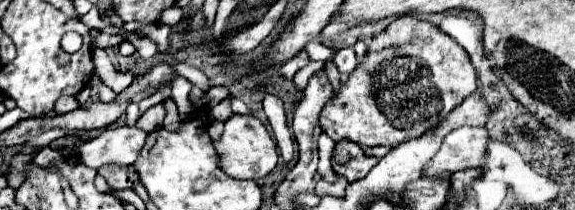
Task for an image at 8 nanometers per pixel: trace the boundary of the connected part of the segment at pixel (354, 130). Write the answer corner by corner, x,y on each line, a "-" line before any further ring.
403,16
391,22
383,34
373,38
363,64
355,68
349,80
341,86
341,92
325,104
319,122
323,132
335,142
347,138
361,146
399,146
401,142
417,138
425,130
437,126
437,122
445,120
447,114
475,90
477,72
469,60
469,54
431,22

